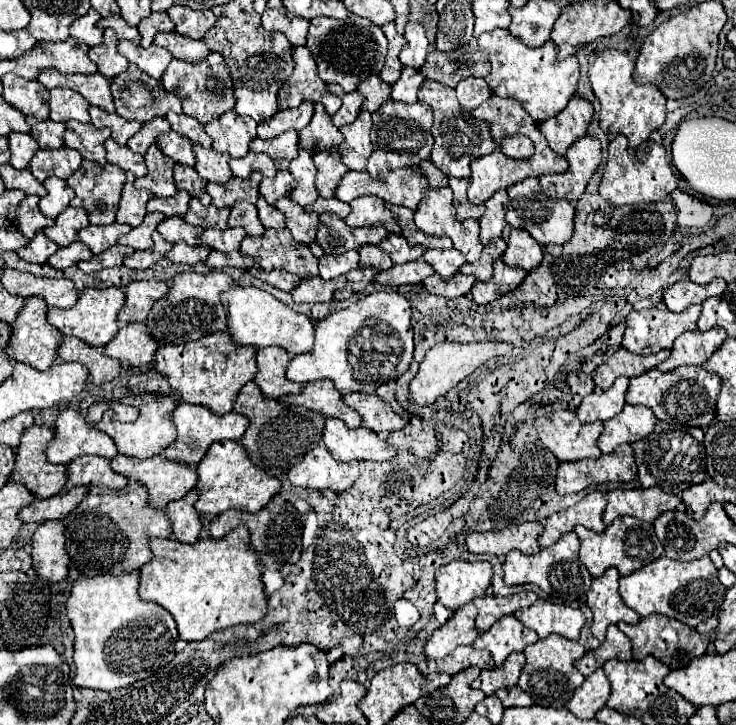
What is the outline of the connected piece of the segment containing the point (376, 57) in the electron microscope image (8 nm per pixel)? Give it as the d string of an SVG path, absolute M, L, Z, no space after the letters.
M350 14L344 20L334 18L312 18L310 30L308 30L308 50L312 52L318 74L326 84L338 84L344 88L344 92L352 92L358 88L362 80L366 80L372 74L378 74L386 60L386 46L388 40L382 32L382 28L374 26L370 20Z

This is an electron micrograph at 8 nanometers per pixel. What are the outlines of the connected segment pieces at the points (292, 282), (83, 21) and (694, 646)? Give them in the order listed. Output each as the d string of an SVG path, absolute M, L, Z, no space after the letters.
M252 268L250 274L256 276L256 278L260 278L262 282L266 282L266 284L270 284L270 286L274 286L274 288L286 290L286 292L294 290L294 288L300 284L300 278L298 278L298 276L294 276L294 274L286 272L286 270L278 270L278 268L276 268L276 270L270 270L270 272Z
M90 8L84 16L80 16L80 18L76 18L76 20L72 22L70 36L72 36L74 40L80 40L80 42L88 44L88 46L100 44L100 40L102 40L102 30L96 26L98 20L100 20L100 14L98 14L94 8Z
M660 614L646 616L636 626L620 622L618 628L630 638L630 642L632 642L632 654L634 654L636 660L642 660L648 654L652 654L658 660L662 660L664 664L668 664L672 670L684 668L694 656L706 654L706 648L710 644L710 636L708 634L698 634L694 628L690 628L690 626L678 622L678 620L672 620L668 616L660 616Z

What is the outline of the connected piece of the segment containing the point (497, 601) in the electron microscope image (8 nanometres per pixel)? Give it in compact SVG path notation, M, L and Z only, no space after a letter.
M482 596L472 602L478 608L476 628L480 632L488 630L492 624L496 624L504 616L504 598L500 598L500 596Z

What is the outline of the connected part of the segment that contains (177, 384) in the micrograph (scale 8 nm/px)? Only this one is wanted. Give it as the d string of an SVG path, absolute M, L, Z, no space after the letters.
M214 332L188 344L166 344L156 350L154 368L168 378L172 390L188 404L200 404L214 414L226 414L232 410L234 398L240 388L256 374L256 348L234 346L228 332Z

